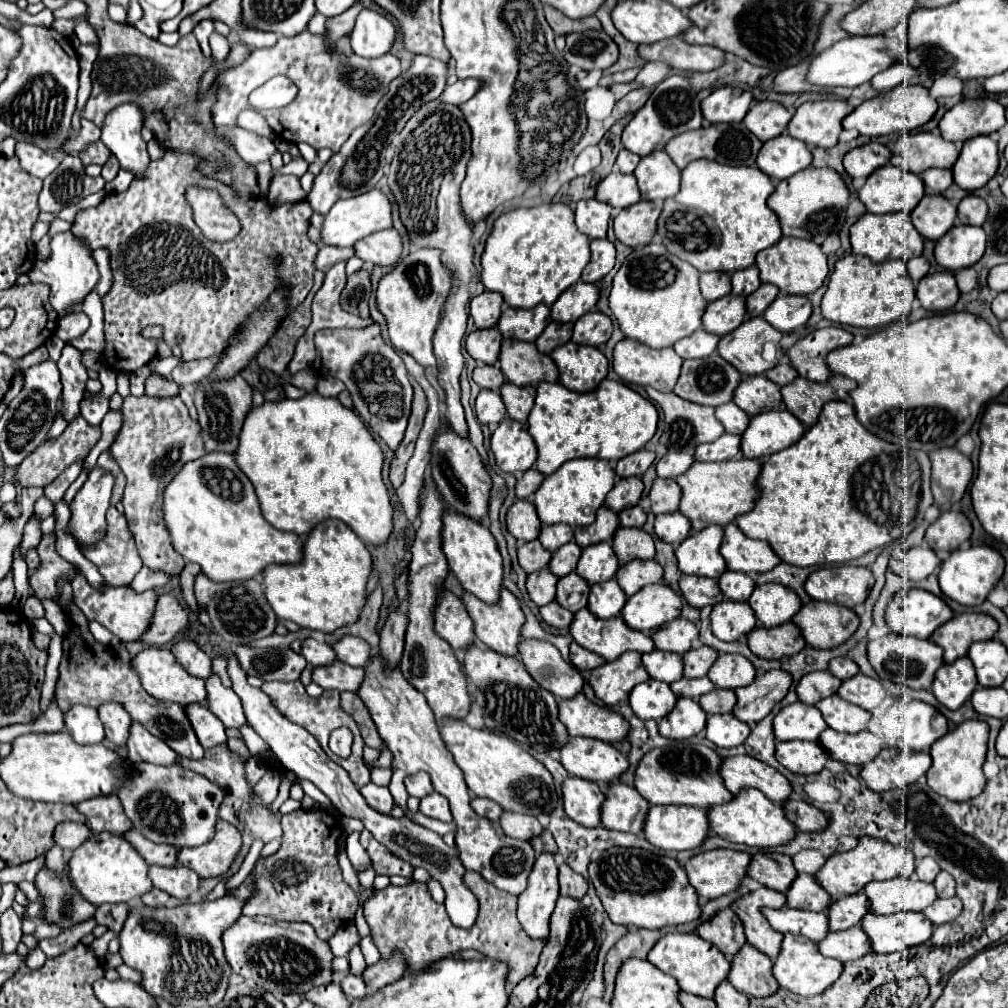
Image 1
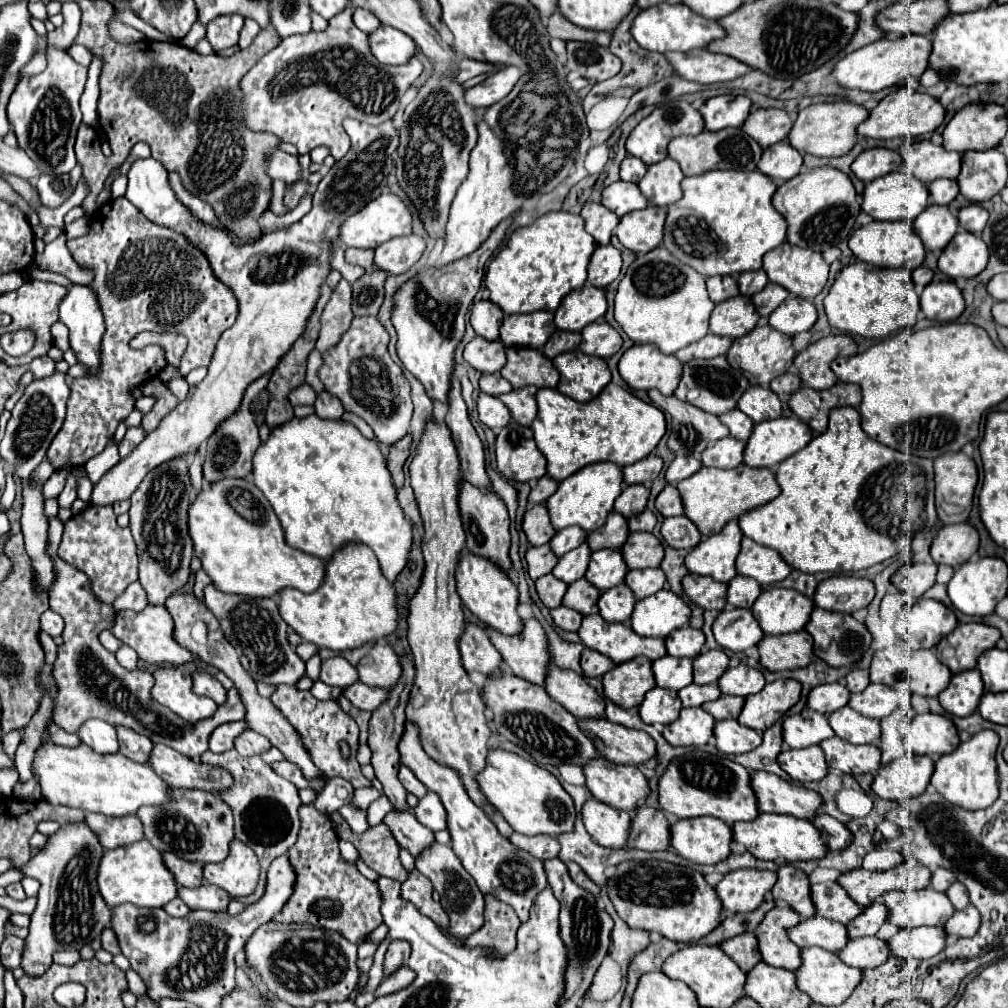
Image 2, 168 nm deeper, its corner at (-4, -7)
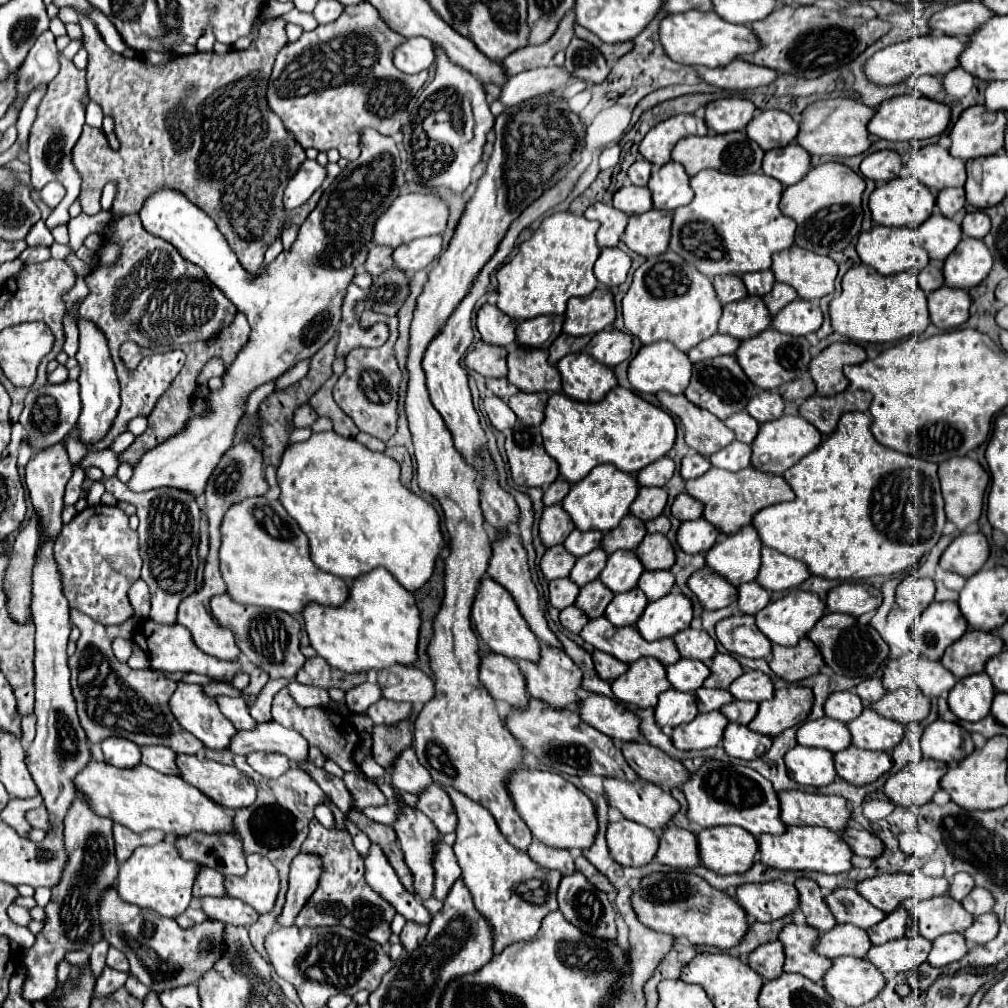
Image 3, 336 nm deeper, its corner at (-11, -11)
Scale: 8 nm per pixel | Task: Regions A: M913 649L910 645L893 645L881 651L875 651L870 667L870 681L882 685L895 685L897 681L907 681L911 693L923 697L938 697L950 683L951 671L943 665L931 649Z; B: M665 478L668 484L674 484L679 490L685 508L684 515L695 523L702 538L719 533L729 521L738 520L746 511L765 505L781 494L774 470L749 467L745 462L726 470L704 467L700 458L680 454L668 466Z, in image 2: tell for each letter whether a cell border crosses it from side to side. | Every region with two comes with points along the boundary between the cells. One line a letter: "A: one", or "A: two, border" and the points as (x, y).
A: one
B: two, border (703, 466), (689, 476), (675, 485)

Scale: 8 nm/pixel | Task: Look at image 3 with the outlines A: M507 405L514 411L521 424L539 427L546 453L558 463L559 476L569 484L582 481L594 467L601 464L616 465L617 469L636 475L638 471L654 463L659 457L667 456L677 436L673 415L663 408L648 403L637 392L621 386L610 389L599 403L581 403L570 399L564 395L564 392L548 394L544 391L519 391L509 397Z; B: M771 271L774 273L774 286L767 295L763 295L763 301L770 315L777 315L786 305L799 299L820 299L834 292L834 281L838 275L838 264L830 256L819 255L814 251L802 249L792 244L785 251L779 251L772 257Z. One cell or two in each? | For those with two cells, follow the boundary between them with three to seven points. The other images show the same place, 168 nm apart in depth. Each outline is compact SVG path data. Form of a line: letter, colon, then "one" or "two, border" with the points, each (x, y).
A: two, border (549, 394), (544, 407), (543, 419), (539, 426)
B: two, border (775, 282), (786, 282), (798, 297)

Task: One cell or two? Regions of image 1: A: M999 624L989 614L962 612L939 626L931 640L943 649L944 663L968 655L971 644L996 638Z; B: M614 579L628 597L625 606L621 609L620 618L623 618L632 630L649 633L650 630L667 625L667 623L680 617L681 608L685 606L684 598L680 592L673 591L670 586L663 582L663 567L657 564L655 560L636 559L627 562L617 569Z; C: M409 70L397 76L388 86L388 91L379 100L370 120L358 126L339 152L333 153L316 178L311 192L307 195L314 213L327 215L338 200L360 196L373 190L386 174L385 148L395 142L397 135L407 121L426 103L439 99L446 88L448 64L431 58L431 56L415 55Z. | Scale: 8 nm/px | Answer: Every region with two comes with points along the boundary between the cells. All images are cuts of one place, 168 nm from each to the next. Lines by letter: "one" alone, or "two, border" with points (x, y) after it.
A: one
B: two, border (662, 582), (649, 583), (628, 597)
C: one

